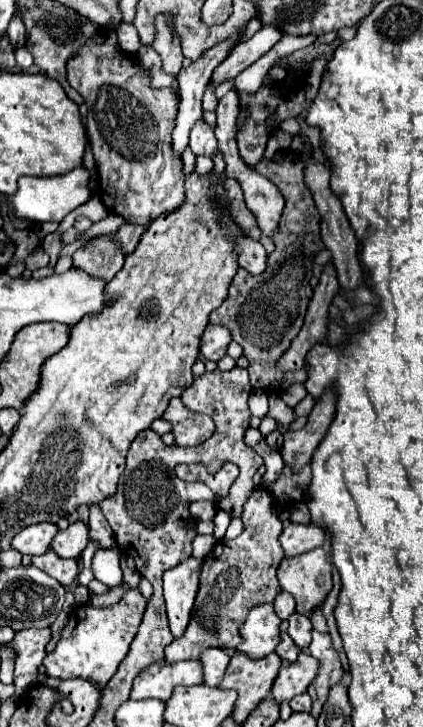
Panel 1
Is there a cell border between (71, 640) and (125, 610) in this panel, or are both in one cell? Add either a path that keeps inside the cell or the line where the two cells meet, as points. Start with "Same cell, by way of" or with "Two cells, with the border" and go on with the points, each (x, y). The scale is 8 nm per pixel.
Same cell, by way of (108, 625)

